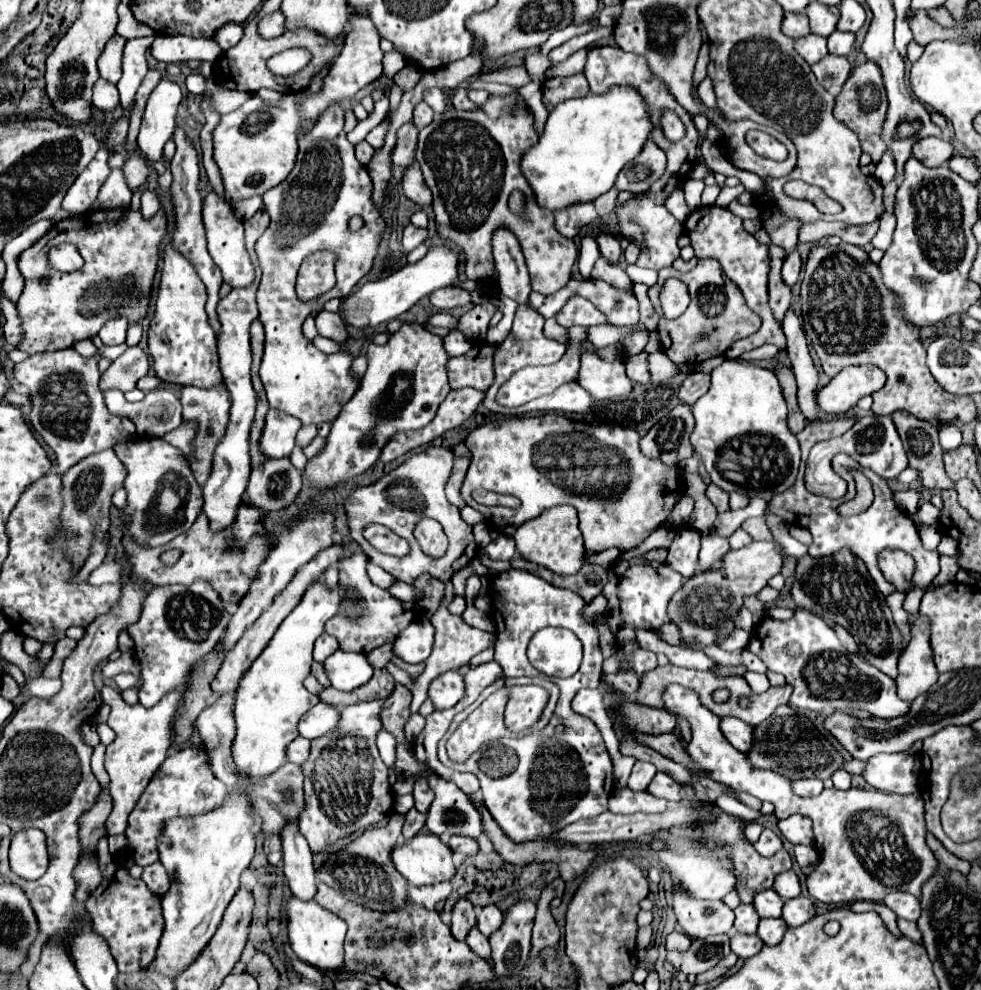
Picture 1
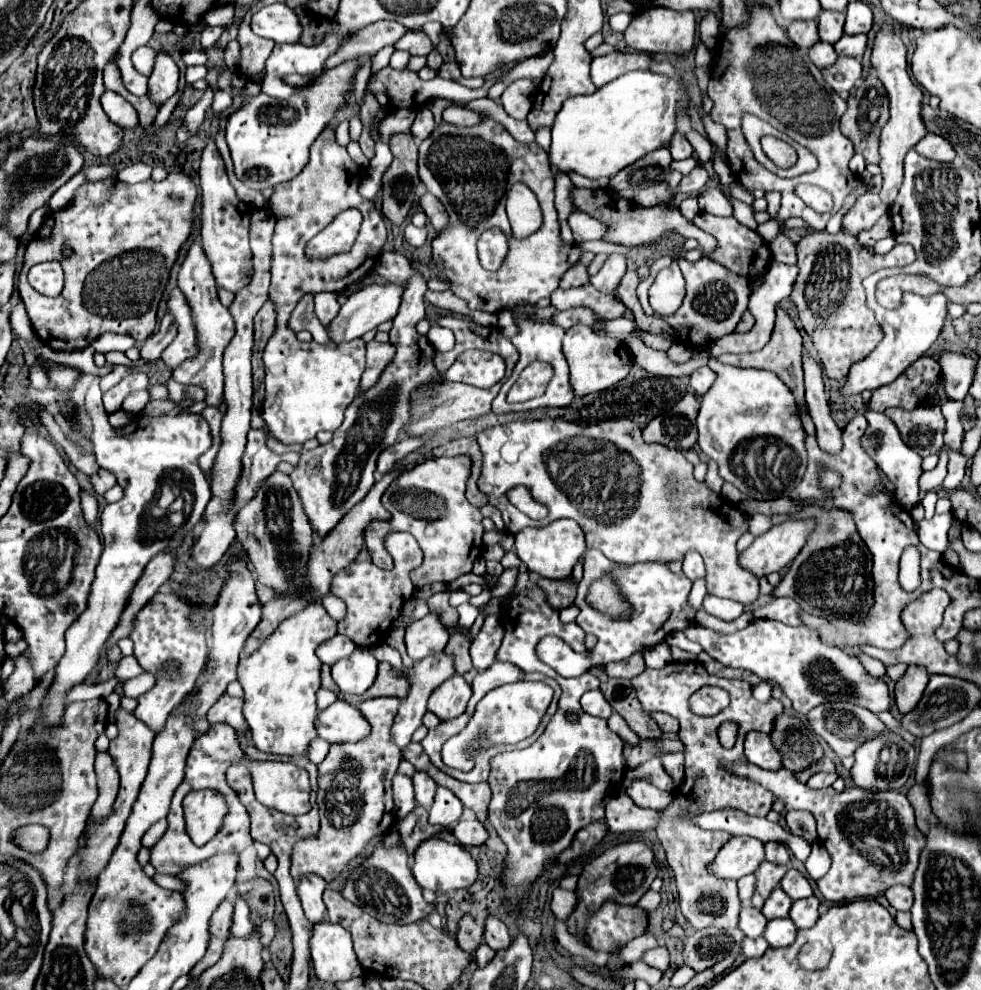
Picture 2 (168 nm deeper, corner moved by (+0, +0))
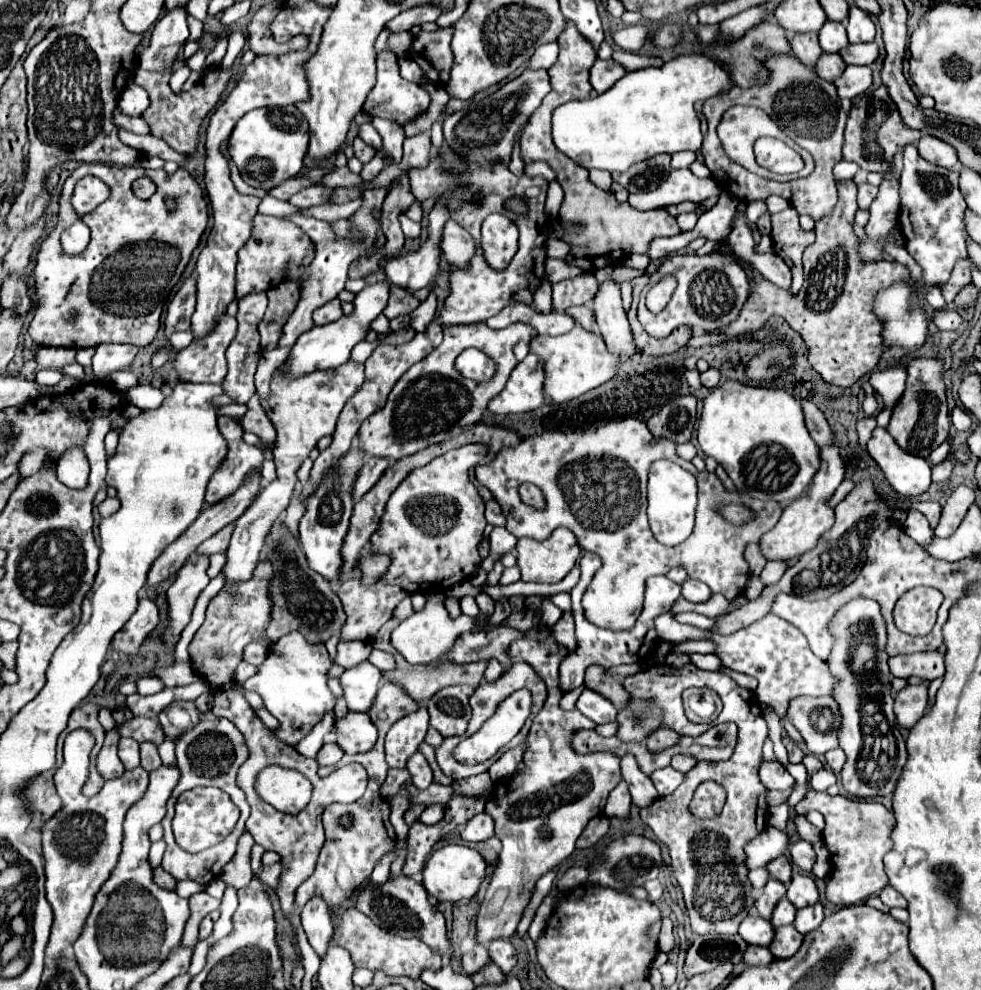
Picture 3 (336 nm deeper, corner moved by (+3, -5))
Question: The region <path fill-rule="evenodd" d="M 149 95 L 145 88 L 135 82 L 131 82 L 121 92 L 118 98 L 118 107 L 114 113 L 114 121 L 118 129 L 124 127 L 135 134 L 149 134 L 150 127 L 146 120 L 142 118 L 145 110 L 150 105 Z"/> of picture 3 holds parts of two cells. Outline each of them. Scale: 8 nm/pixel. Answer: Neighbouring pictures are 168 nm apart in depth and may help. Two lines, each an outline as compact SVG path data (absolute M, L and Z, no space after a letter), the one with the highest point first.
M132 81L121 92L120 98L118 98L118 107L123 116L142 117L150 105L149 100L147 90Z
M116 107L116 111L114 113L114 121L116 122L118 129L124 127L124 129L138 135L148 135L150 133L150 127L146 120L144 120L142 117L123 116L119 107Z

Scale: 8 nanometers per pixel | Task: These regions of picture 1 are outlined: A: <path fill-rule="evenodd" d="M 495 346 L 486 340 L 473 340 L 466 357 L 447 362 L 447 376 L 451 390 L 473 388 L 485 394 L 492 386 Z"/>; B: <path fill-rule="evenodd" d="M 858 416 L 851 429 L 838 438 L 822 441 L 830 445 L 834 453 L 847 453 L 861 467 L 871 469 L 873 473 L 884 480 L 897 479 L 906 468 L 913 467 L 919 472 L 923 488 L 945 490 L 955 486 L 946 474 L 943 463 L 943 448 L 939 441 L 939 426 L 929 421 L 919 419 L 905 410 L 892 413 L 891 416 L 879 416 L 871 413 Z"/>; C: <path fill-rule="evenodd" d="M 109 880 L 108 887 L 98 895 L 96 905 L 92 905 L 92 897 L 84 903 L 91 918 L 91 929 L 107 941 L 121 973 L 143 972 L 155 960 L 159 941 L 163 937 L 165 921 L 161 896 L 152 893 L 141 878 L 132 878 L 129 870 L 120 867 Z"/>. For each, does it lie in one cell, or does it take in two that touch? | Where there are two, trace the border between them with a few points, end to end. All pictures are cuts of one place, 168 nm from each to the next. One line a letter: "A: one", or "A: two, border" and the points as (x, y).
A: one
B: two, border (891, 415), (900, 440), (909, 465)
C: one

